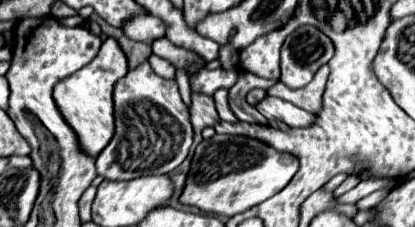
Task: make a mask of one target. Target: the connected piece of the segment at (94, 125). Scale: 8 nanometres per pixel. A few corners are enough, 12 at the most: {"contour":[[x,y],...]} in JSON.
{"contour":[[117,39],[55,85],[53,99],[99,155],[113,137],[113,85],[127,71]]}

